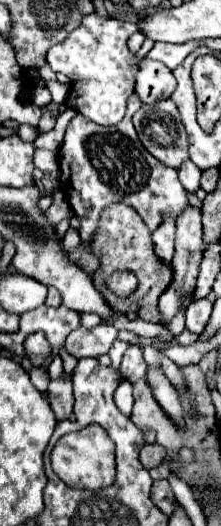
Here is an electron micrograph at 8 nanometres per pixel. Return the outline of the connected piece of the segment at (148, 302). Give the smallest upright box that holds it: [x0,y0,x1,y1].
[93,205,171,311]

